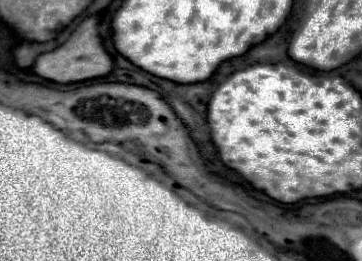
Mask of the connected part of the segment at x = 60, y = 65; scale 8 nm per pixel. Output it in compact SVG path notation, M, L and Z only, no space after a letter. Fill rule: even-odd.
M86 17L64 45L60 45L58 49L54 49L50 53L42 53L36 59L32 71L42 79L48 79L48 81L54 81L54 83L62 83L62 85L80 83L80 81L88 81L88 79L96 79L96 77L108 75L110 69L112 69L112 57L102 47L96 27L98 27L98 19L96 17Z

